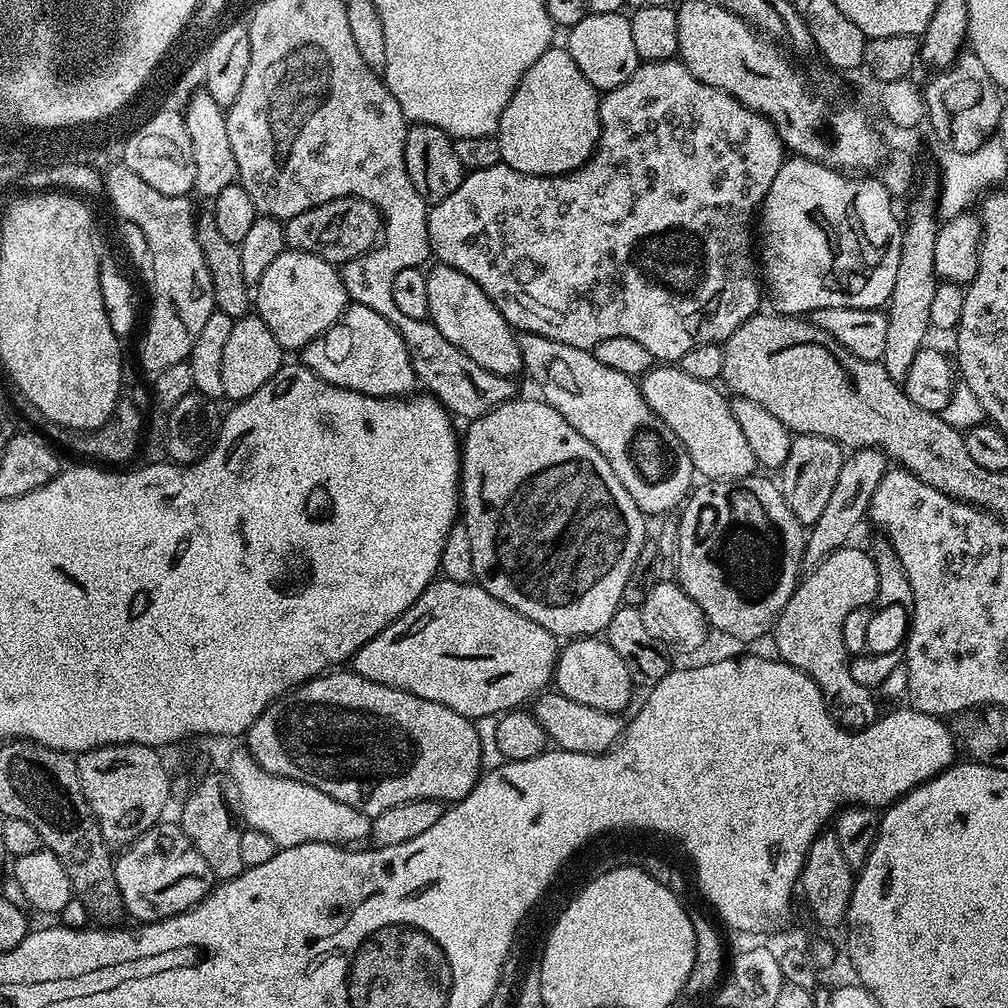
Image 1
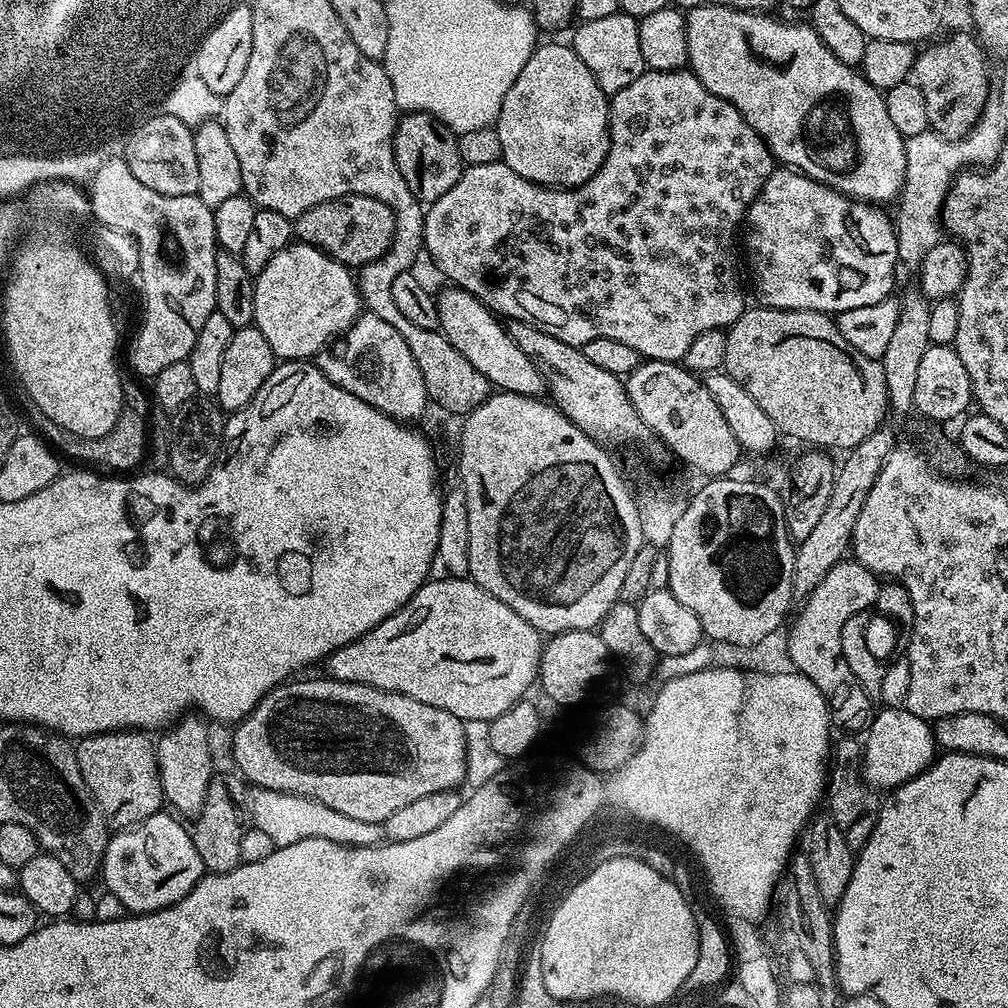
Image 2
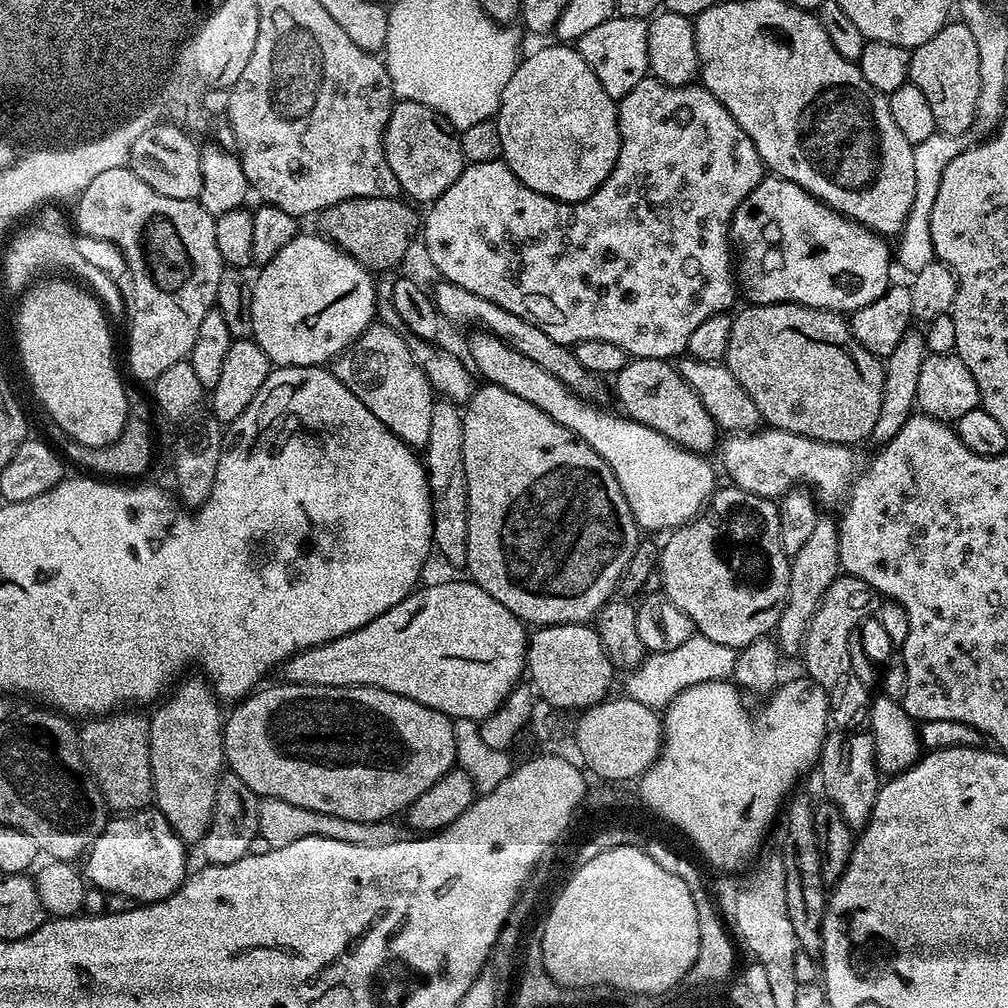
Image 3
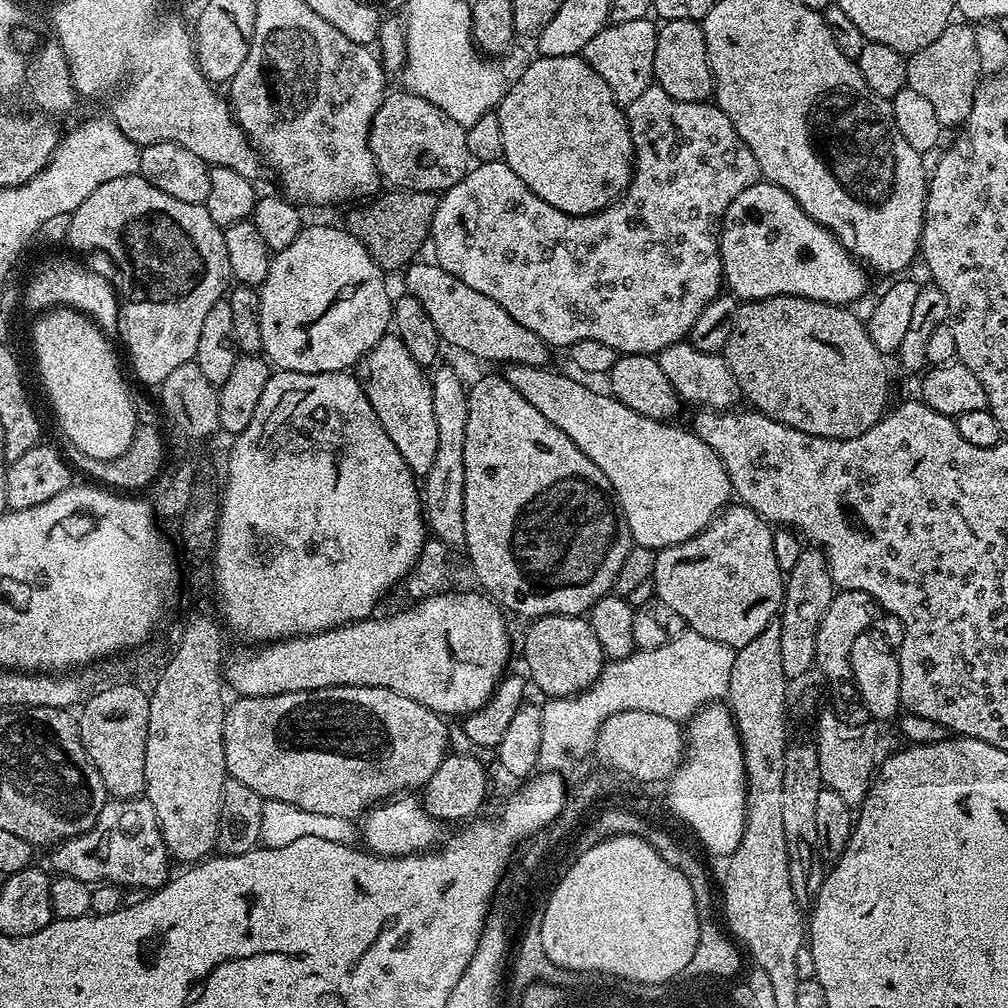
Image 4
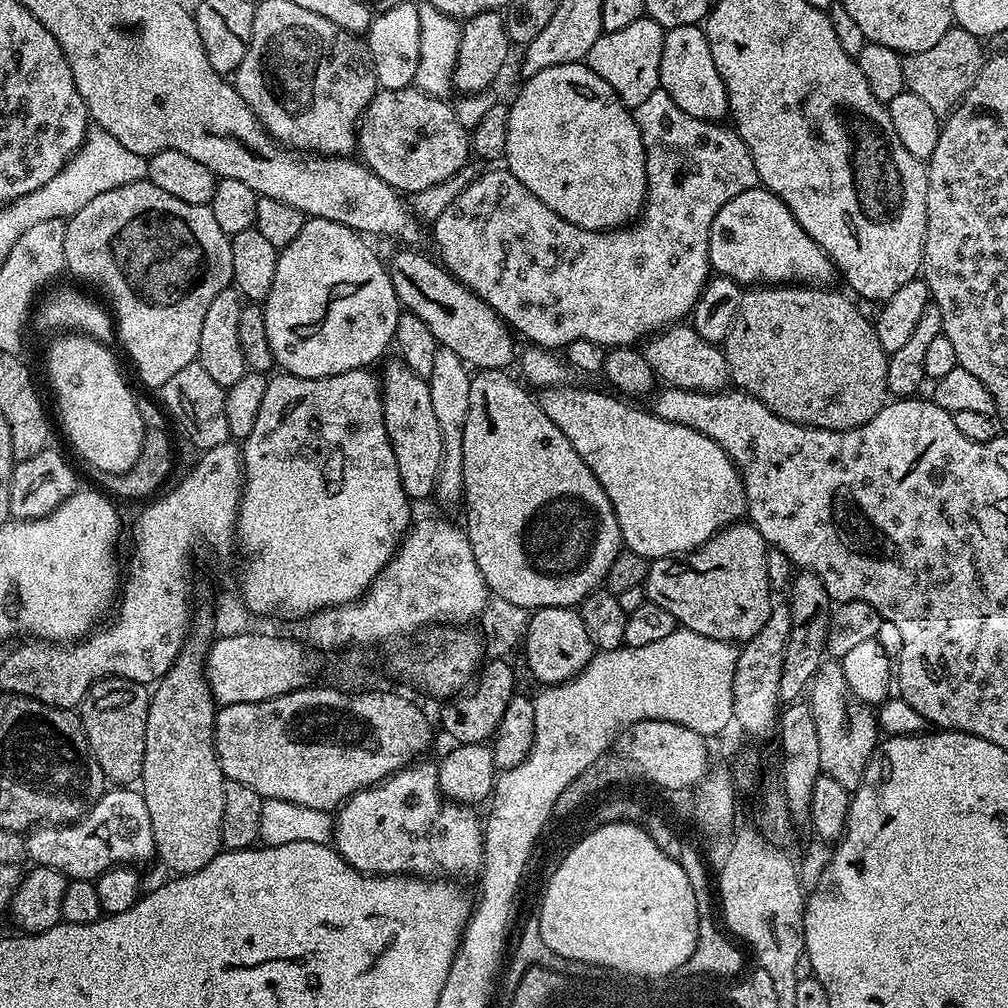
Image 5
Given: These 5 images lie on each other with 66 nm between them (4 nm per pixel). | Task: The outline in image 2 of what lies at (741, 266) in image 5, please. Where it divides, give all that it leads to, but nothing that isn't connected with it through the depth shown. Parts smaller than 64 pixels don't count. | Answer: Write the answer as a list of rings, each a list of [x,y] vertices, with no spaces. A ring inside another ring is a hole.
[[[777,167],[748,207],[746,217],[748,264],[760,295],[759,303],[766,308],[835,314],[889,299],[893,295],[899,250],[893,217],[884,211],[883,207],[835,192],[794,168]]]

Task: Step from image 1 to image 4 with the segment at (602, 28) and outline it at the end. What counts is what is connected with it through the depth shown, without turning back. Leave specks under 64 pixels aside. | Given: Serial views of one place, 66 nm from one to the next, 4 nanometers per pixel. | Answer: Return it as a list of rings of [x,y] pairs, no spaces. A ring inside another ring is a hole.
[[[651,19],[609,23],[608,28],[596,32],[584,44],[582,59],[610,86],[621,106],[634,102],[642,94],[642,90],[653,87],[654,81],[654,42],[656,41],[657,25]]]

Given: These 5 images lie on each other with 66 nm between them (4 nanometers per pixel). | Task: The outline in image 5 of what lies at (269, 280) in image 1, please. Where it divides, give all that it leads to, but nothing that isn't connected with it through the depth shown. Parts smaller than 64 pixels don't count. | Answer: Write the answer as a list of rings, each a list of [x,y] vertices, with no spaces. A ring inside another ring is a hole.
[[[315,218],[305,219],[302,231],[298,233],[298,238],[290,242],[290,246],[279,249],[276,258],[276,269],[274,270],[274,286],[270,286],[270,294],[262,301],[262,311],[264,313],[264,325],[266,326],[266,338],[272,351],[272,359],[277,365],[280,364],[285,373],[298,378],[326,378],[334,374],[343,372],[359,372],[367,369],[368,364],[372,364],[387,348],[393,343],[398,318],[402,311],[402,305],[394,286],[390,282],[385,261],[376,257],[376,252],[367,244],[365,237],[352,228],[347,228],[344,224],[330,222],[329,220],[317,220]]]

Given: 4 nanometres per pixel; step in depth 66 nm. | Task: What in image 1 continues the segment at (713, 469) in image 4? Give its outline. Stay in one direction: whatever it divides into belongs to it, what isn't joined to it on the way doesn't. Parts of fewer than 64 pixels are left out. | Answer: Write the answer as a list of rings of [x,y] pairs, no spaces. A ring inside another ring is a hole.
[[[437,263],[435,267],[429,267],[426,272],[428,278],[426,294],[430,297],[428,314],[432,325],[442,334],[442,338],[446,338],[446,342],[454,342],[454,346],[458,346],[458,350],[462,350],[462,354],[474,358],[474,362],[478,362],[478,366],[486,366],[486,370],[499,376],[515,377],[515,372],[519,373],[523,369],[524,359],[520,353],[520,341],[512,325],[506,322],[506,318],[498,310],[498,306],[494,306],[494,302],[490,302],[490,298],[482,290],[482,286],[478,286],[478,282],[474,282],[474,278],[462,274],[462,270],[458,270],[453,264]]]

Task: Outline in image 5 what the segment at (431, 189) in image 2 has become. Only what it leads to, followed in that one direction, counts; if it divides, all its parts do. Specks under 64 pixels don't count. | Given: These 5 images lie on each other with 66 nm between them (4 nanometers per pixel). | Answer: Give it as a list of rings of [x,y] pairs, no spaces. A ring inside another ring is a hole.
[[[415,86],[398,90],[380,88],[360,116],[356,129],[359,159],[371,172],[378,174],[382,182],[401,194],[421,192],[426,190],[426,186],[438,186],[438,182],[446,182],[446,178],[458,174],[458,170],[462,170],[462,166],[470,160],[469,129],[462,126],[455,107],[451,103],[448,105],[448,102],[447,99],[432,96],[429,92],[422,92]]]

